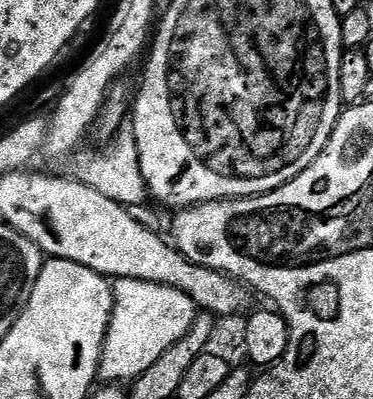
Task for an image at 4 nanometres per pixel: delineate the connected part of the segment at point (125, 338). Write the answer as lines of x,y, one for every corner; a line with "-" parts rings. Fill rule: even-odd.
117,280
112,290
113,313
105,345
101,348
99,376
105,382
132,382
143,374
143,370
147,370
147,366
155,366
166,350
171,350
179,338
190,332
199,310
187,294
171,286
142,280

